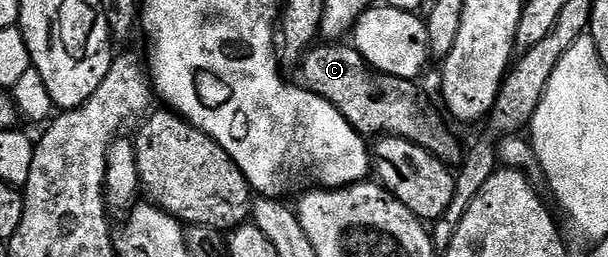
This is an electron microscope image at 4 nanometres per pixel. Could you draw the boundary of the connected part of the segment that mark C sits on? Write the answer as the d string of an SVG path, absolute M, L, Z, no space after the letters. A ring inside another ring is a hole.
M316 43L312 45L305 54L303 61L300 62L298 70L298 77L301 77L299 80L302 82L303 88L309 89L314 95L321 97L329 106L333 105L348 120L348 125L352 128L349 130L355 131L359 136L365 139L379 139L383 136L401 137L407 141L412 141L426 151L430 151L445 165L449 167L459 166L464 160L465 146L460 146L459 139L454 137L447 127L440 123L435 113L420 98L419 84L416 81L403 81L397 77L375 75L365 68L363 55L351 44L344 44L348 43Z

